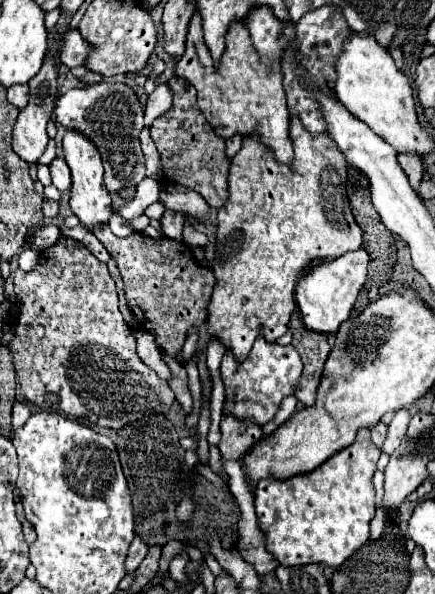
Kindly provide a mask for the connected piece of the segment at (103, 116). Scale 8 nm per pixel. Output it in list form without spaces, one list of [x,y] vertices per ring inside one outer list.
[[[103,80],[89,88],[73,88],[57,98],[55,120],[65,128],[79,128],[93,140],[103,156],[105,186],[109,194],[117,194],[123,188],[137,186],[145,178],[145,160],[139,144],[139,132],[143,128],[143,108],[137,94],[121,80]]]

